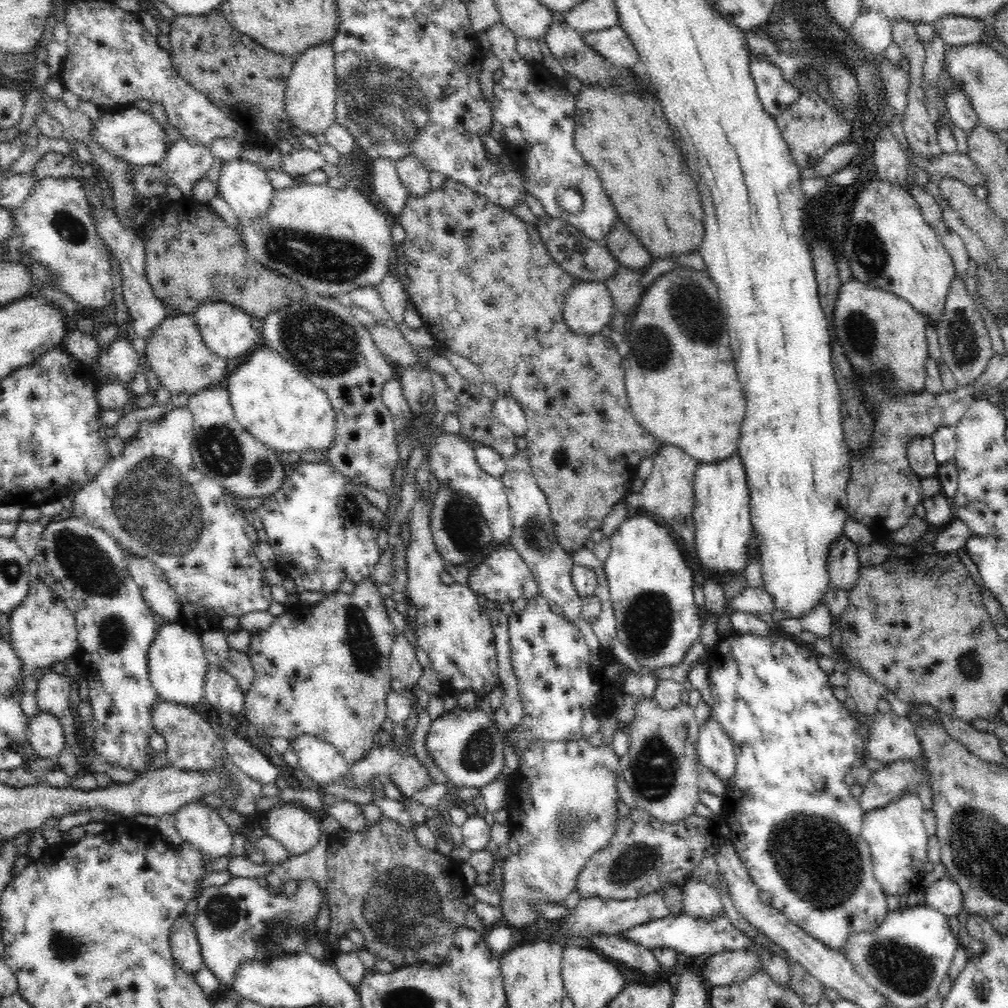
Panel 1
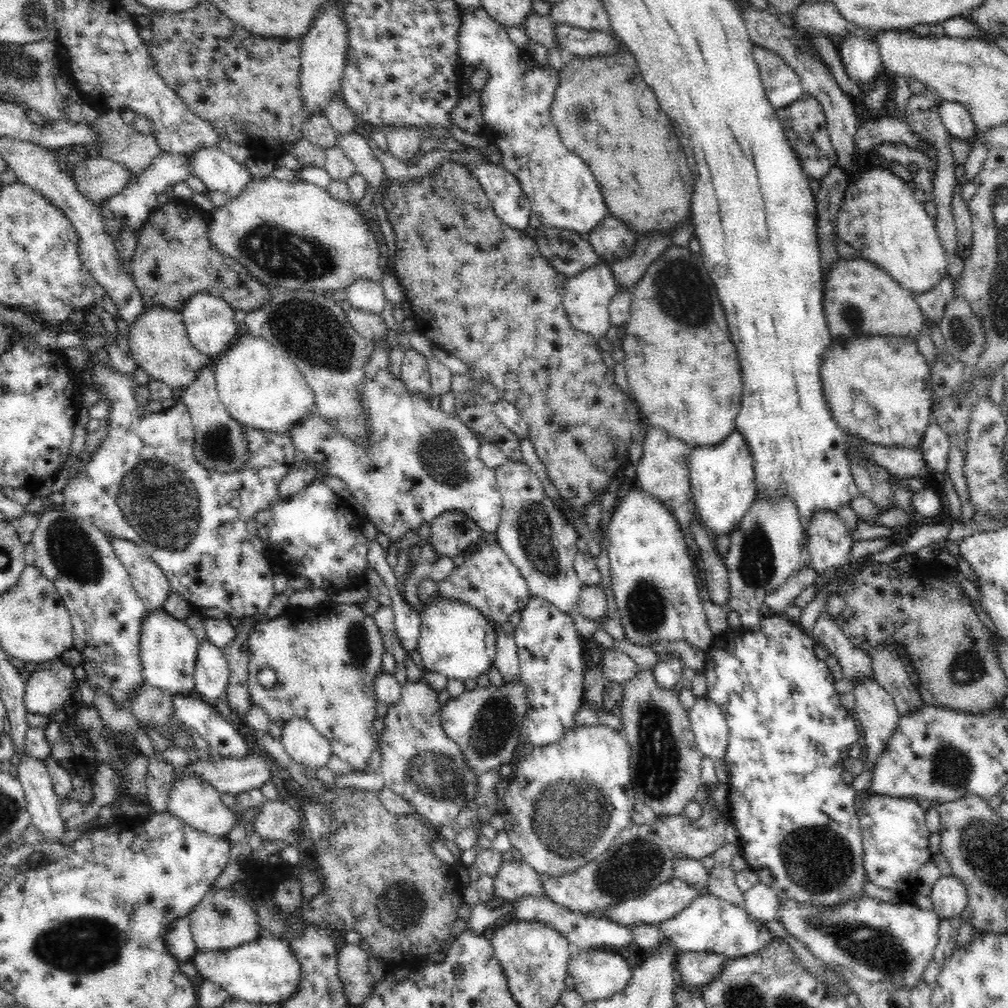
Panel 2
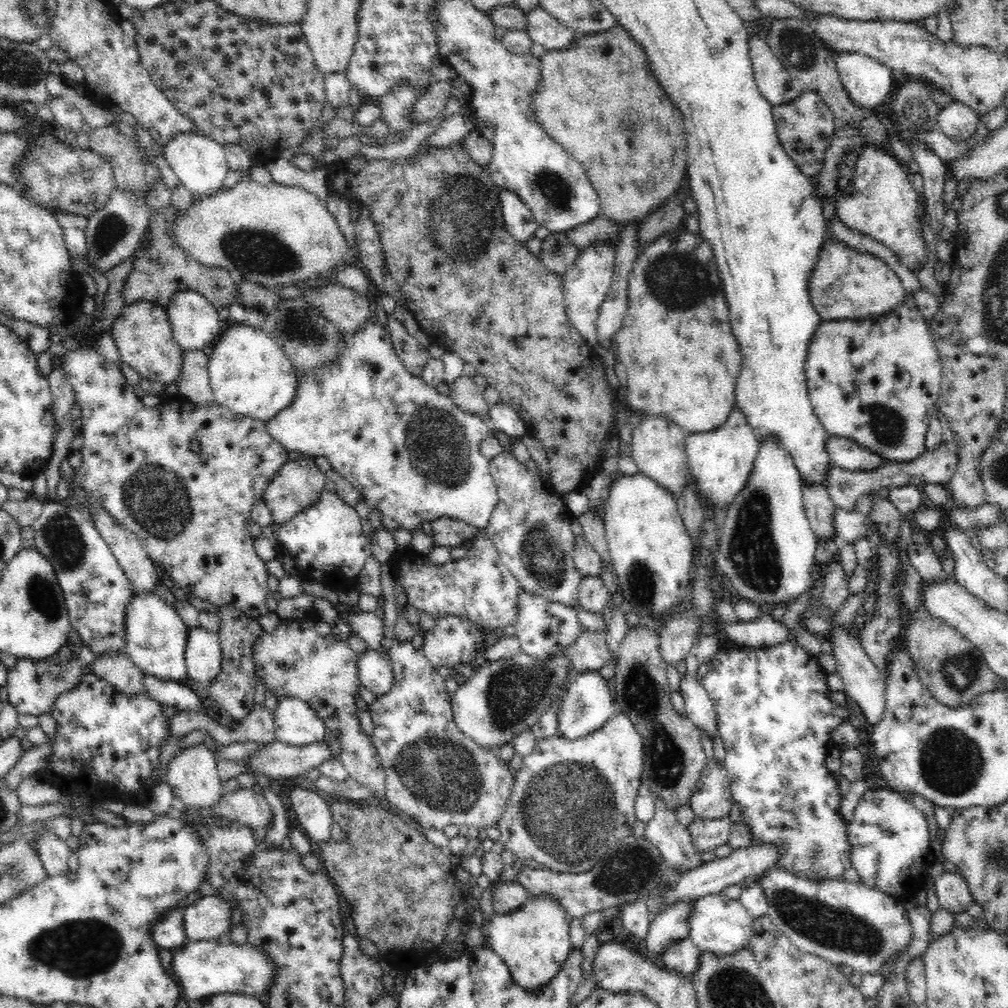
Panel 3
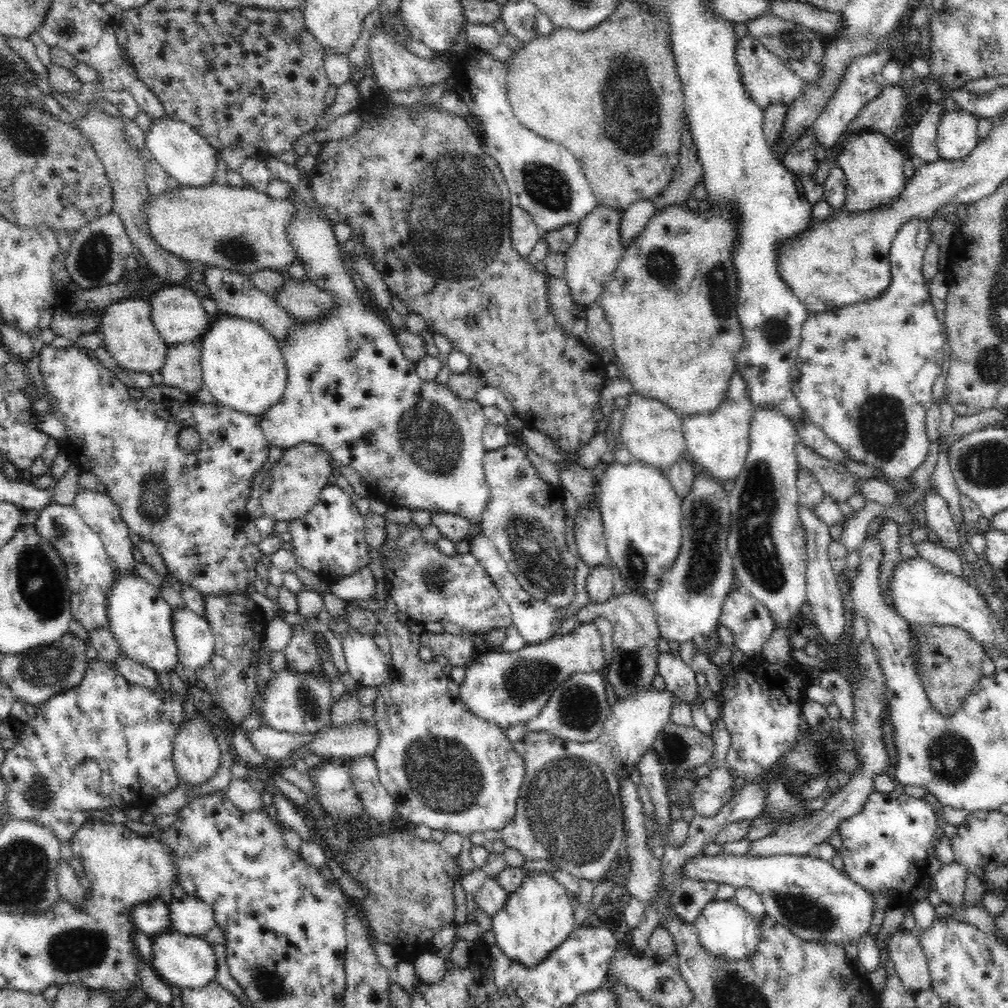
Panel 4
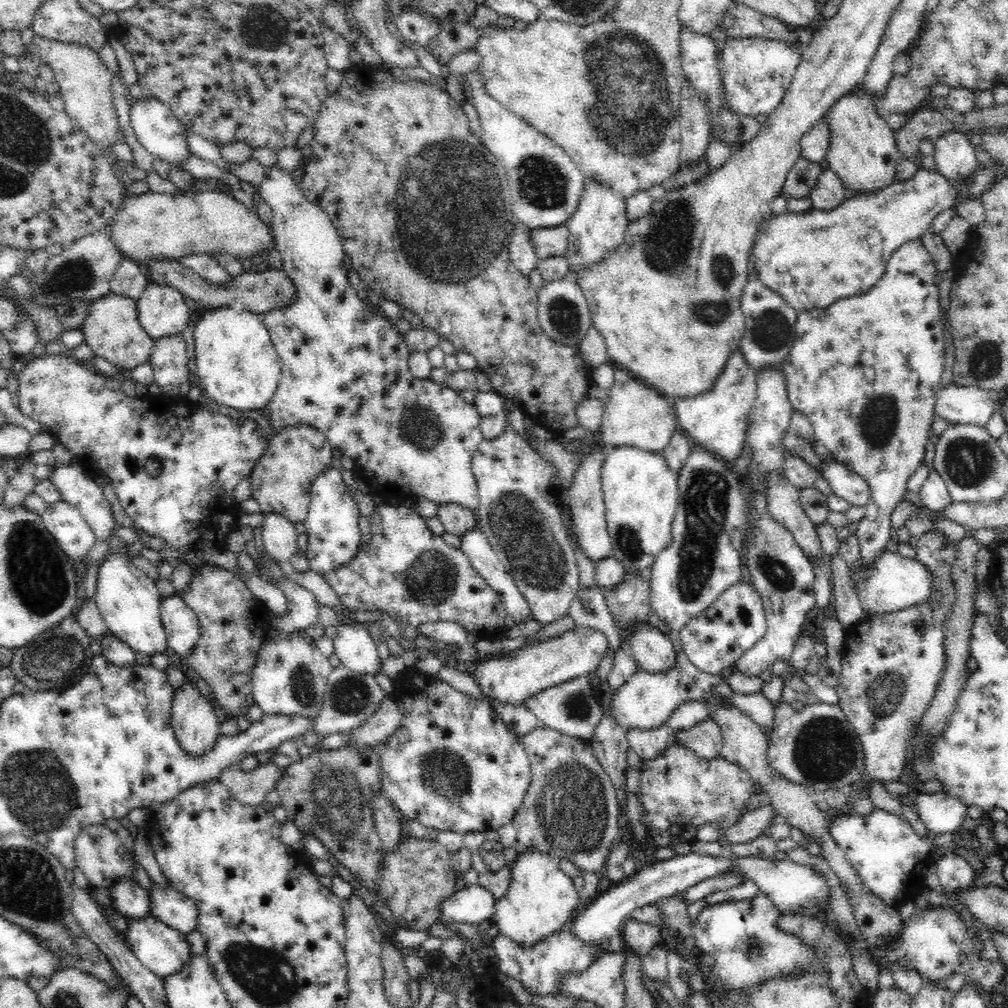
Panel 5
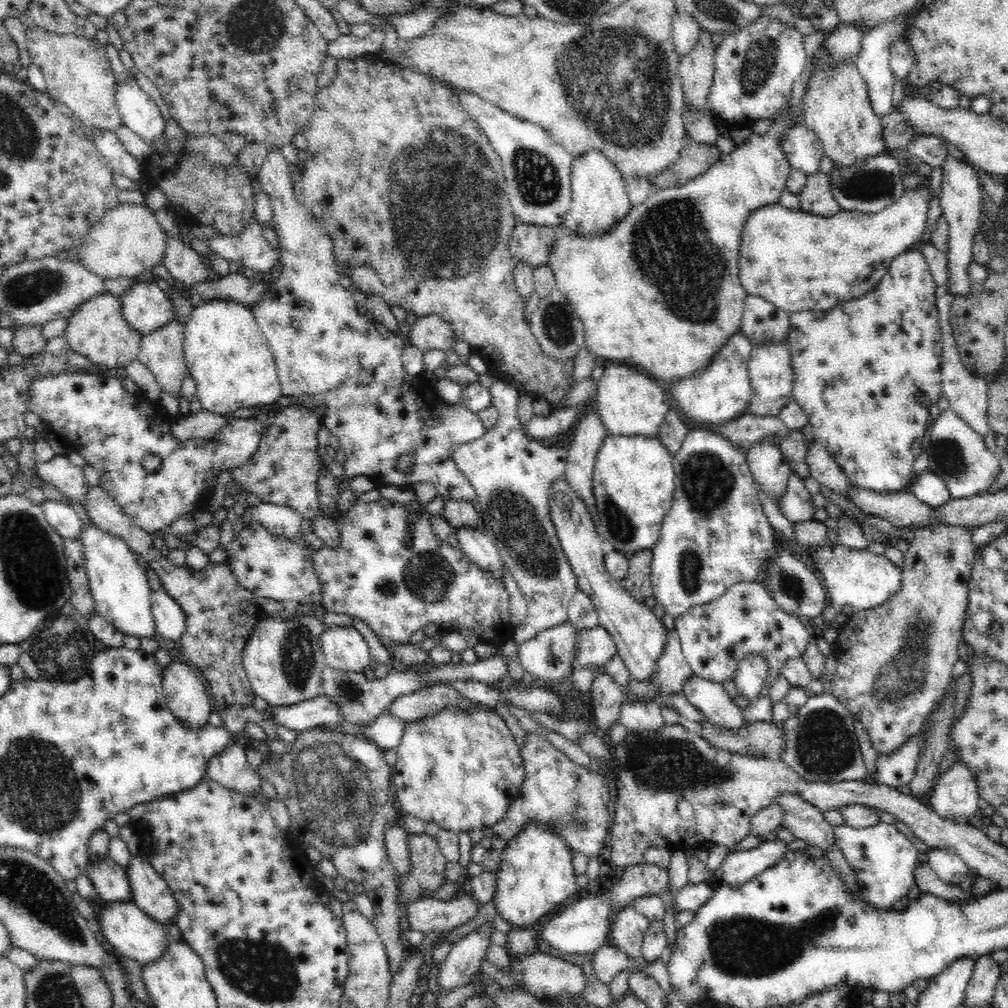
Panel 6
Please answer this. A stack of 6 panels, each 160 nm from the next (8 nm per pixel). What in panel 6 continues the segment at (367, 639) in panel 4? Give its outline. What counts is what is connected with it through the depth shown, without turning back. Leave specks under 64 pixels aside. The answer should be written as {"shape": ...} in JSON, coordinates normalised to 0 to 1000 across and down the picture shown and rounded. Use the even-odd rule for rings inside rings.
{"shape":[[[349,619],[323,622],[316,634],[324,661],[337,667],[366,668],[365,638]]]}

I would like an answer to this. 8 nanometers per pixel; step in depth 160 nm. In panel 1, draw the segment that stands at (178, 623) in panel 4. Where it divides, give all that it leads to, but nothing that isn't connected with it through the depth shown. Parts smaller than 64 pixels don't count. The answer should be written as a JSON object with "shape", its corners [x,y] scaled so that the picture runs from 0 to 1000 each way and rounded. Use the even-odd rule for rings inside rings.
{"shape":[[[208,660],[203,670],[203,691],[208,698],[229,709],[242,710],[243,688],[220,662]]]}

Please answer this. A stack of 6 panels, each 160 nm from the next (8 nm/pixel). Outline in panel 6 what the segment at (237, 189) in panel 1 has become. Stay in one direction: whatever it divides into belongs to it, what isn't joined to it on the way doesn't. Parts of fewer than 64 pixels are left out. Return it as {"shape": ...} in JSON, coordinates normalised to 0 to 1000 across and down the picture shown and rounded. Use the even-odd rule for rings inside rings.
{"shape":[[[130,72],[115,86],[115,106],[121,114],[122,125],[141,136],[147,143],[163,140],[165,120],[155,102],[140,89]]]}

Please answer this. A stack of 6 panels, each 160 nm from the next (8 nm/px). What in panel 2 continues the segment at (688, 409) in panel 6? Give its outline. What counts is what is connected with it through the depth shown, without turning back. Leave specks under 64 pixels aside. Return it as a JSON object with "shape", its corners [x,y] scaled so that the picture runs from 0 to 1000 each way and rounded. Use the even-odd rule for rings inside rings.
{"shape":[[[729,426],[719,439],[708,444],[687,445],[684,460],[687,491],[691,514],[708,532],[726,531],[747,502],[749,488],[748,456],[740,437]]]}

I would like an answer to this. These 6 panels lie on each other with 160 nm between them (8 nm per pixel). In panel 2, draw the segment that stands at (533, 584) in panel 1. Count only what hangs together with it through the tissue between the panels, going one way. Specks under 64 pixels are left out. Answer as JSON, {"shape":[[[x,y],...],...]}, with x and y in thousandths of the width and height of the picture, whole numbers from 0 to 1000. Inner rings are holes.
{"shape":[[[482,533],[478,538],[460,550],[460,559],[450,563],[448,569],[435,578],[435,589],[430,595],[457,595],[473,603],[488,619],[504,616],[507,609],[517,607],[527,594],[525,581],[517,565],[505,555],[501,545],[489,533]]]}

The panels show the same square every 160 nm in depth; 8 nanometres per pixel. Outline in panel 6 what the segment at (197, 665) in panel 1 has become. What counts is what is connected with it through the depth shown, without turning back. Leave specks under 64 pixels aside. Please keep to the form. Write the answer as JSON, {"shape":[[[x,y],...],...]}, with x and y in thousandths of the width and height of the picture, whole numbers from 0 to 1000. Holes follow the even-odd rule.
{"shape":[[[93,519],[82,520],[78,537],[83,545],[88,584],[94,595],[94,606],[113,619],[125,631],[154,633],[154,615],[150,606],[149,588],[145,567],[135,556],[137,551],[121,534],[110,531]]]}

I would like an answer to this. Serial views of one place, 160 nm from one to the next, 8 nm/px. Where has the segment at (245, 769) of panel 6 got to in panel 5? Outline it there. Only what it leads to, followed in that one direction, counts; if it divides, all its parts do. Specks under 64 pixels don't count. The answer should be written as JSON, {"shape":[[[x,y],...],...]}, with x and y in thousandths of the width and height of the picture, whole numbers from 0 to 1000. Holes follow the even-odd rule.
{"shape":[[[269,756],[256,759],[256,762],[242,765],[236,757],[226,759],[215,772],[240,798],[261,799],[263,790],[273,782],[282,762]]]}

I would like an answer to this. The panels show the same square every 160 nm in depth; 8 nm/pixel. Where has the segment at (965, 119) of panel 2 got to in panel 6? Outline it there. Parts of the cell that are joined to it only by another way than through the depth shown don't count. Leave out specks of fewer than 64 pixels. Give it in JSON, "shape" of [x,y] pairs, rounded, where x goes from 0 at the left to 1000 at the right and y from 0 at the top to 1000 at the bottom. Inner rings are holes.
{"shape":[[[940,153],[936,168],[935,187],[933,187],[932,204],[935,214],[940,221],[940,281],[939,285],[942,292],[947,296],[950,294],[960,294],[964,286],[964,276],[960,272],[960,264],[964,262],[964,246],[966,246],[966,236],[971,228],[977,228],[976,211],[972,207],[974,195],[972,195],[972,186],[970,184],[970,174],[966,170],[966,163],[958,162],[954,158],[946,158]]]}

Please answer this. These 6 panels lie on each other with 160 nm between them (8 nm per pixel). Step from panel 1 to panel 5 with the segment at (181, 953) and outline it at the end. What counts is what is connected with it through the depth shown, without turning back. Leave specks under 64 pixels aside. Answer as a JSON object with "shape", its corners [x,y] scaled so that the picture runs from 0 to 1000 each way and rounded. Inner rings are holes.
{"shape":[[[127,872],[113,874],[106,886],[110,892],[111,901],[127,914],[151,909],[147,884],[135,874]]]}

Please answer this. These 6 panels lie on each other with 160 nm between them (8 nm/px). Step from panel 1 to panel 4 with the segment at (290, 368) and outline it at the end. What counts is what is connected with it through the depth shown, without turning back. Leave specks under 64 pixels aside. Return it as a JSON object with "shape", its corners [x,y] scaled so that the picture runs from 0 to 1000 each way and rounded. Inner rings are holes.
{"shape":[[[215,313],[196,338],[201,382],[214,399],[242,411],[258,413],[280,395],[285,380],[285,365],[277,340],[257,319]]]}

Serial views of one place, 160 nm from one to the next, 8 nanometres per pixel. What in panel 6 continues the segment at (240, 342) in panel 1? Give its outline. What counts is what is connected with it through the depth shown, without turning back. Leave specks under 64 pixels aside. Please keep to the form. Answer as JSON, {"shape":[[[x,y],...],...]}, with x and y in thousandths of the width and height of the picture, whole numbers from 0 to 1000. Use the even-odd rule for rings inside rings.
{"shape":[[[136,278],[118,297],[123,317],[142,332],[161,325],[173,313],[170,296],[154,278]]]}

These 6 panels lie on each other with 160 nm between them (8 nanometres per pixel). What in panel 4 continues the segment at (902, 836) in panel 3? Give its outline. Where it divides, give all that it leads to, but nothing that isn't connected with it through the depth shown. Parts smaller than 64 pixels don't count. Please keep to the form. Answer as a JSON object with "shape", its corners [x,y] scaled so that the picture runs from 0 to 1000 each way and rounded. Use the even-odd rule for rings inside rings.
{"shape":[[[895,784],[881,788],[867,785],[851,808],[832,817],[839,868],[867,890],[863,928],[872,926],[881,901],[903,898],[905,883],[921,869],[921,841],[927,833],[931,812],[938,816],[935,803],[929,806],[918,793],[907,792]]]}

